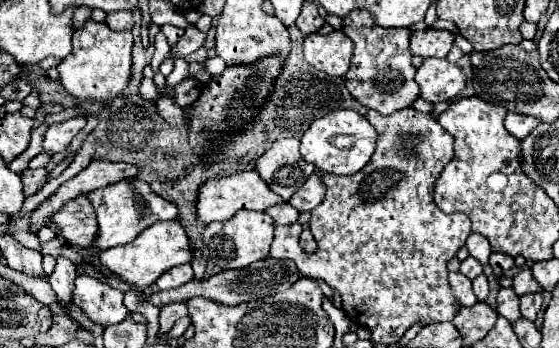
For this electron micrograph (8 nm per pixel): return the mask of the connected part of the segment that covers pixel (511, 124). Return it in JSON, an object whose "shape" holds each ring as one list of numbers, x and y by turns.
{"shape":[[508,113,508,115,506,115,506,121,504,121,506,131,508,131,510,135,514,135,516,139,526,137,538,123,540,123,540,121,538,121,536,117,528,117,528,115,520,115,520,113]]}

